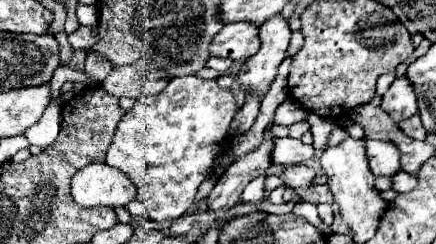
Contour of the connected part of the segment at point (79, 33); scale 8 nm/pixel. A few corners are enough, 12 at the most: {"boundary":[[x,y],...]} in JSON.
{"boundary":[[80,25],[68,35],[74,49],[90,49],[98,41],[96,27]]}

